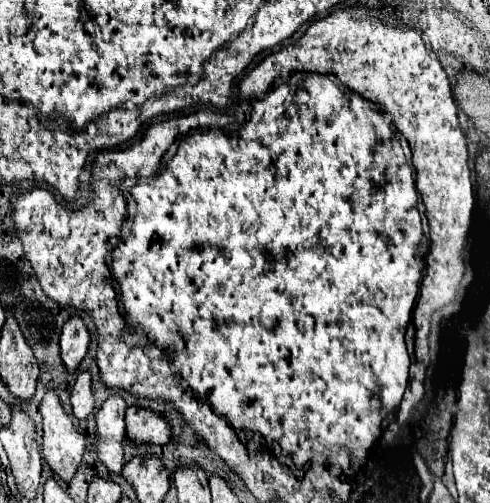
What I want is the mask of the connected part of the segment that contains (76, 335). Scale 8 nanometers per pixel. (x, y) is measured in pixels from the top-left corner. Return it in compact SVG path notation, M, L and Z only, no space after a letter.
M72 316L64 324L62 336L60 336L60 356L68 374L76 372L82 358L86 356L88 344L90 344L90 334L88 334L86 324L82 322L82 318Z

